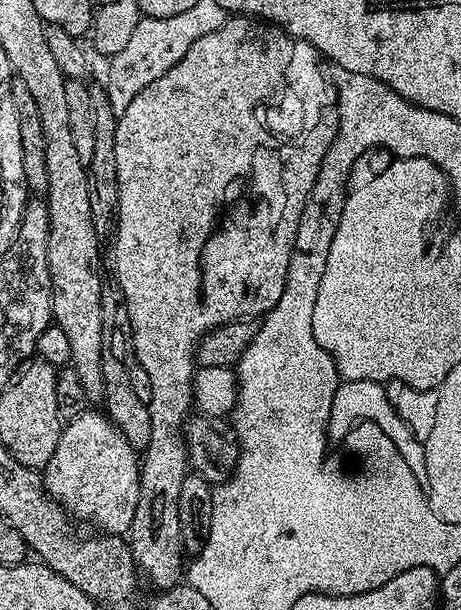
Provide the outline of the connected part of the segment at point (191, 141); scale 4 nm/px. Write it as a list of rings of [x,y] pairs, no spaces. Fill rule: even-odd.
[[[255,17],[225,18],[222,29],[198,37],[186,57],[174,65],[158,81],[146,85],[124,111],[119,112],[114,133],[114,157],[118,165],[118,205],[114,216],[116,244],[112,247],[112,271],[115,282],[120,284],[126,309],[130,309],[130,329],[134,333],[134,353],[136,361],[144,370],[146,380],[146,402],[150,413],[150,445],[143,448],[140,464],[140,492],[138,509],[134,509],[134,521],[130,525],[126,542],[132,550],[132,560],[137,568],[156,586],[156,589],[175,587],[181,582],[186,571],[186,552],[182,541],[182,525],[178,522],[178,492],[182,481],[190,473],[187,445],[184,438],[184,424],[194,411],[192,397],[192,377],[198,370],[196,346],[201,338],[213,327],[223,327],[245,317],[263,316],[278,301],[284,292],[290,269],[290,257],[296,250],[298,221],[306,201],[316,184],[318,169],[334,141],[340,128],[340,114],[336,104],[336,84],[324,76],[322,68],[316,64],[318,53],[306,41],[293,39],[279,27]],[[248,265],[255,265],[256,273]]]

